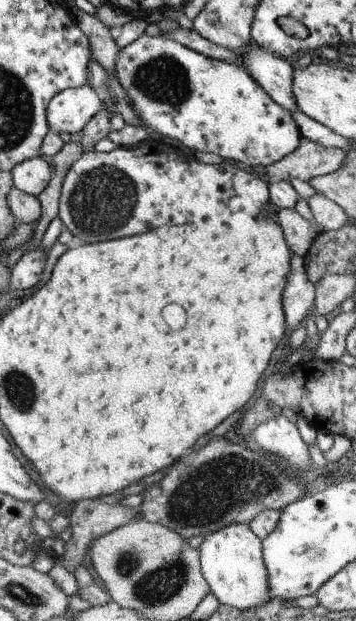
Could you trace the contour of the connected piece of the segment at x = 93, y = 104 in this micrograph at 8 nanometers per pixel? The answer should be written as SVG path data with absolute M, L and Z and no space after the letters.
M88 86L66 88L57 93L46 105L46 123L50 132L78 133L88 120L98 113L101 98Z

